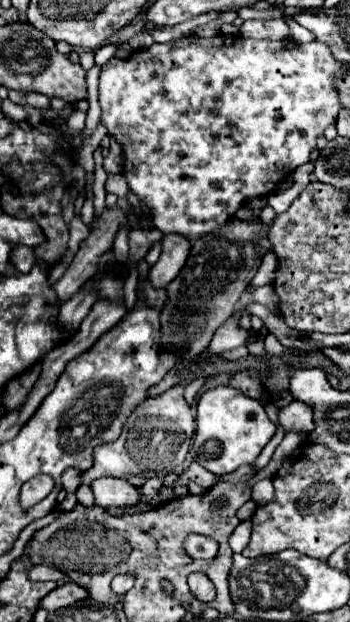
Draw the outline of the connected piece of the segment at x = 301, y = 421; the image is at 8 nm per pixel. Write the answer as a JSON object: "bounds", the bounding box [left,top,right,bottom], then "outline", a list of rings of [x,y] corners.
{"bounds":[279,401,313,435],"outline":[[[291,401],[287,407],[279,411],[279,425],[283,427],[285,433],[295,431],[295,433],[305,433],[309,435],[313,431],[313,411],[307,403],[301,401]]]}

